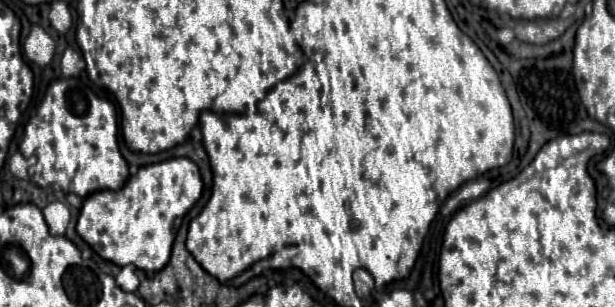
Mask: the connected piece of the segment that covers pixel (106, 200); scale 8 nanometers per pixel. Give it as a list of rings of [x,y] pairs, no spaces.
[[[170,158],[142,166],[120,190],[98,190],[86,196],[76,232],[104,260],[118,266],[134,264],[140,270],[158,272],[168,264],[182,218],[196,204],[200,194],[200,172],[190,158]]]

